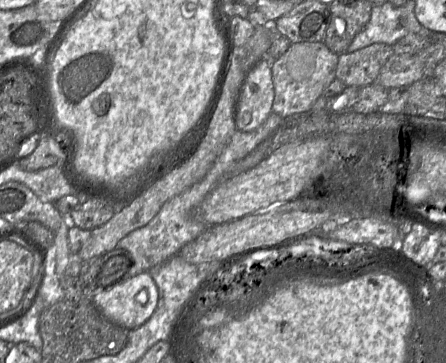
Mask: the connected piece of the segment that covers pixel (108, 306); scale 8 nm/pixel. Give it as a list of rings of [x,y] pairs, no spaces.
[[[145,271],[109,290],[98,293],[92,301],[109,321],[132,330],[143,325],[155,312],[158,288]]]

